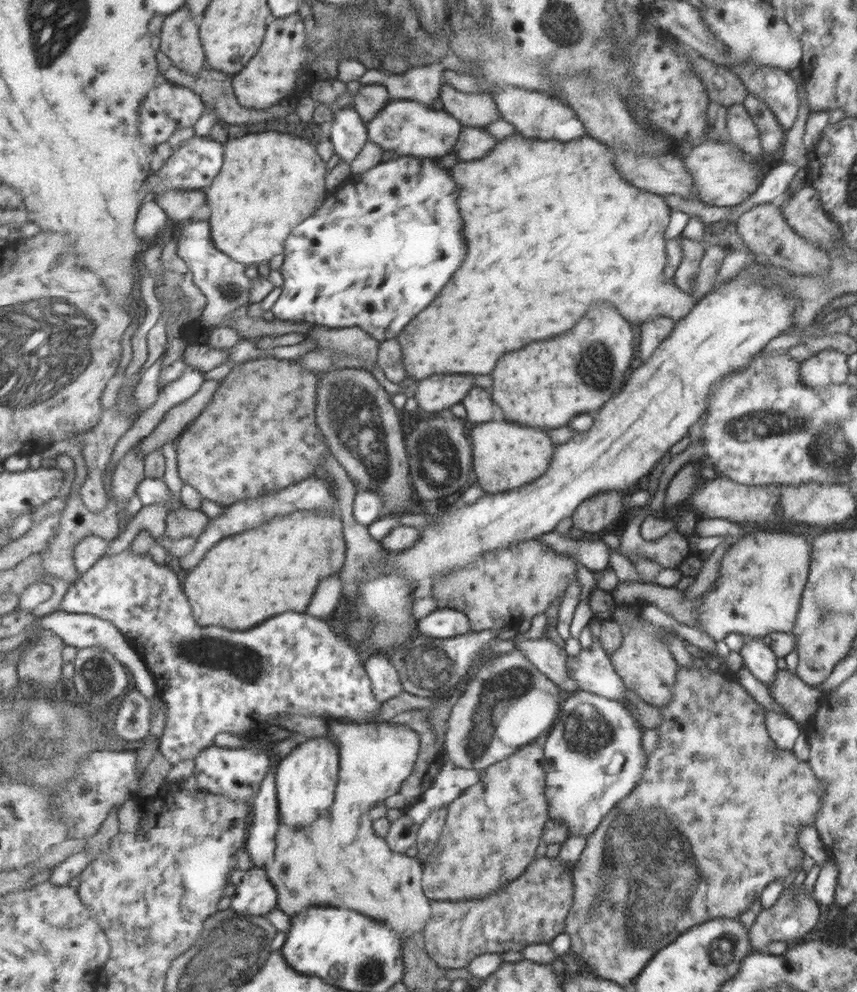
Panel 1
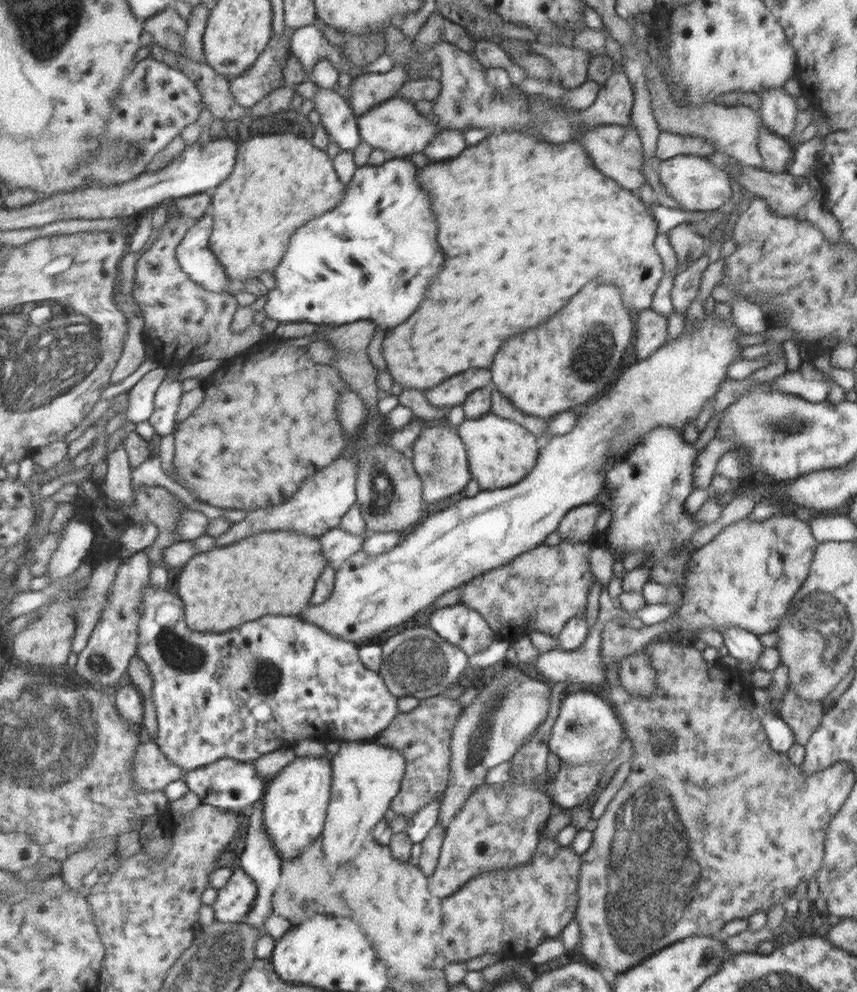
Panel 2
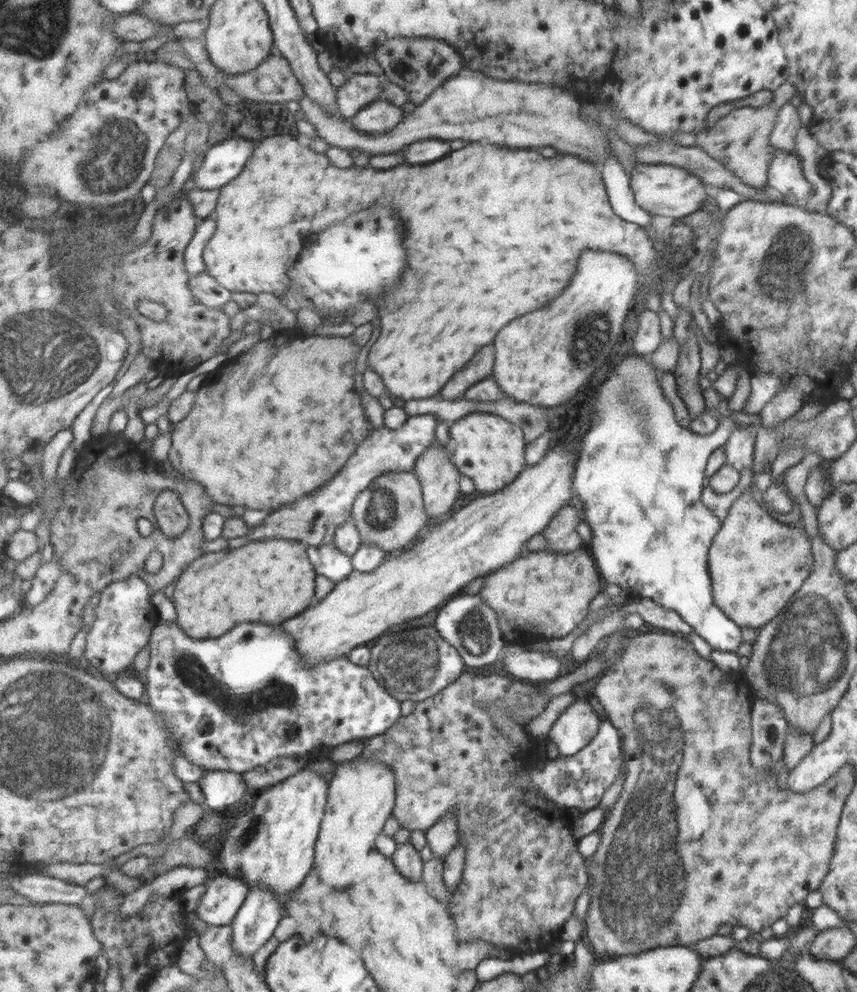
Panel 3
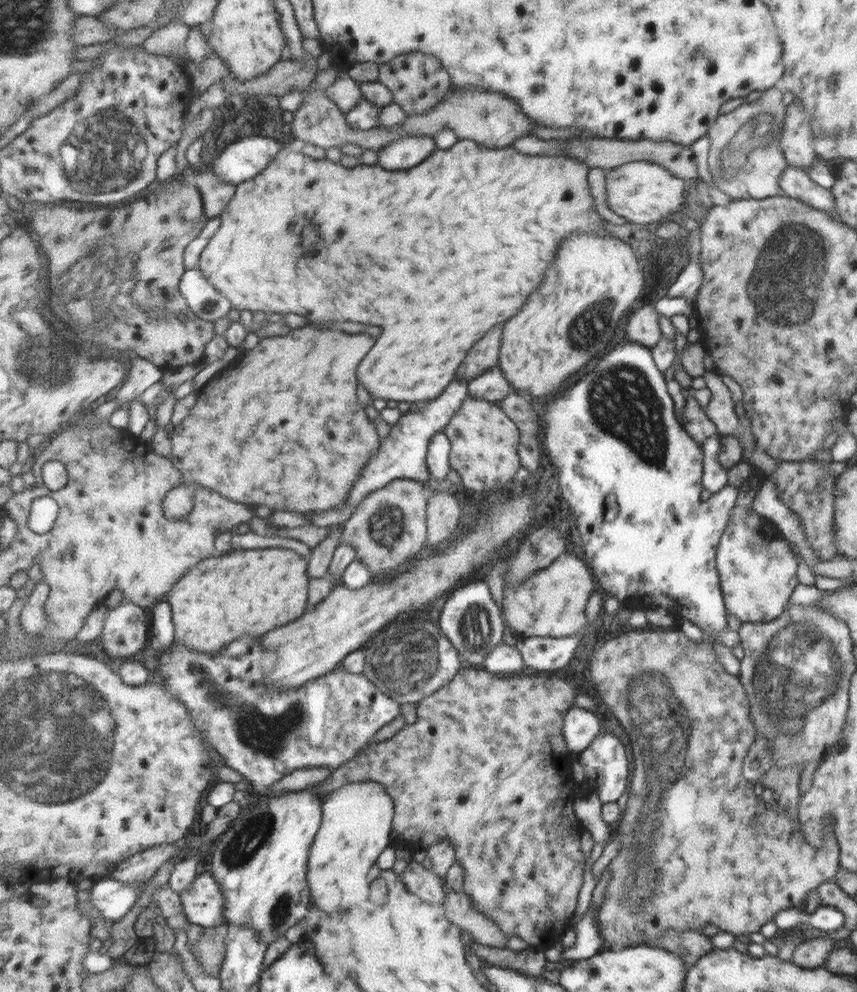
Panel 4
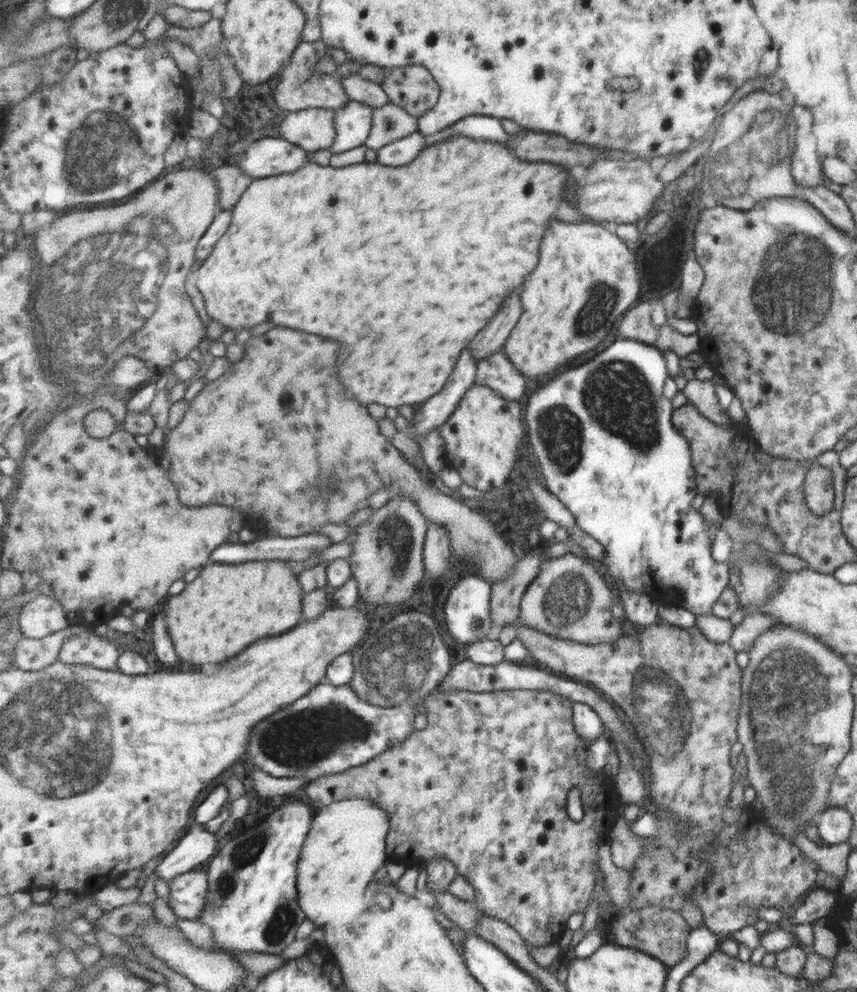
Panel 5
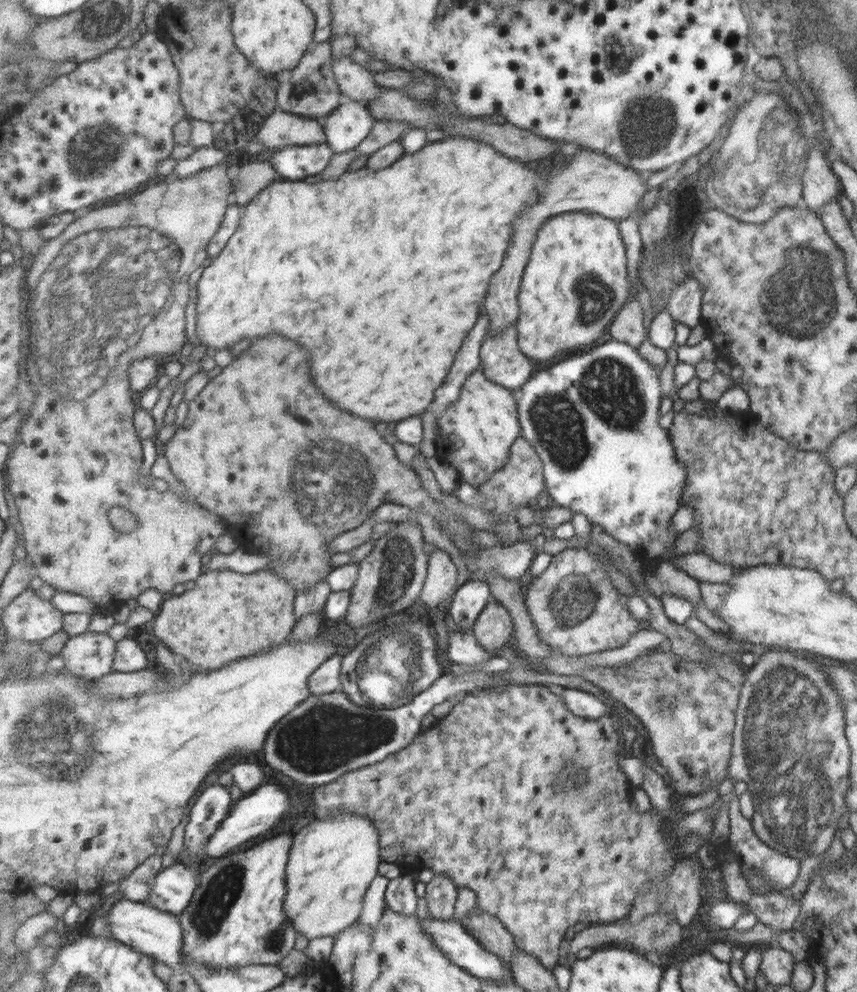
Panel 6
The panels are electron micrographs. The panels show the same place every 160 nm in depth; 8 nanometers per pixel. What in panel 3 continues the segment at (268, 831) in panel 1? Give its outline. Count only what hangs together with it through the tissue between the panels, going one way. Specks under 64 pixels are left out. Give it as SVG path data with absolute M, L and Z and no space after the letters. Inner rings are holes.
M263 885L251 887L238 916L230 924L234 947L244 957L253 959L257 950L273 937L282 916L282 904L273 889Z

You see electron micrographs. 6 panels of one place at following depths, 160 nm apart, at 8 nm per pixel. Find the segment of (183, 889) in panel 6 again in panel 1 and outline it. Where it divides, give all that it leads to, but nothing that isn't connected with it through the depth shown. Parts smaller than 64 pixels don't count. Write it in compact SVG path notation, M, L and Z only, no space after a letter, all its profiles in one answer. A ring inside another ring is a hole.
M253 867L236 885L231 909L242 915L266 915L278 908L278 890L264 868Z

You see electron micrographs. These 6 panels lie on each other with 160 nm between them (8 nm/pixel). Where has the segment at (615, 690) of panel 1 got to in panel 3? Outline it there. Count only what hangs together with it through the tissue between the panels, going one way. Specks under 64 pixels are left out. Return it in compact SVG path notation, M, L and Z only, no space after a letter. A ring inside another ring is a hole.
M507 643L507 651L501 656L505 670L515 676L517 680L535 682L540 680L555 680L564 671L557 657L537 650L519 647L517 644Z

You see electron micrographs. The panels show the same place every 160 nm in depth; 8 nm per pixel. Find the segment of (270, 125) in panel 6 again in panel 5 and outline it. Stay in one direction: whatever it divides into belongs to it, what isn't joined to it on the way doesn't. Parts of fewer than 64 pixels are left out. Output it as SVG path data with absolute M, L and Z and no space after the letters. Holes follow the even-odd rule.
M310 108L299 112L284 113L285 117L279 124L279 132L285 140L299 145L307 152L329 149L337 136L336 111L336 109Z

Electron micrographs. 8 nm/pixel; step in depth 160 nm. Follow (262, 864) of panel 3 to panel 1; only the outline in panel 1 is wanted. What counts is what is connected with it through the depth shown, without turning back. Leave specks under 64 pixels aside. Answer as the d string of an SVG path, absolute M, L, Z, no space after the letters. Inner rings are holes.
M329 734L326 737L315 737L302 740L279 763L277 773L277 794L281 818L295 829L303 828L315 822L323 810L327 810L335 802L341 769L340 746Z

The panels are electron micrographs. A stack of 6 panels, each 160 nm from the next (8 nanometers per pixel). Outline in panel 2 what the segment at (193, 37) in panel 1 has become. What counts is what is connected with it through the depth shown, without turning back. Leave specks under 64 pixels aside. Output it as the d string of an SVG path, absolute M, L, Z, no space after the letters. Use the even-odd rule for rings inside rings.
M169 6L163 13L144 20L143 31L151 34L154 44L183 55L187 26L188 20L183 20L181 14L173 6Z

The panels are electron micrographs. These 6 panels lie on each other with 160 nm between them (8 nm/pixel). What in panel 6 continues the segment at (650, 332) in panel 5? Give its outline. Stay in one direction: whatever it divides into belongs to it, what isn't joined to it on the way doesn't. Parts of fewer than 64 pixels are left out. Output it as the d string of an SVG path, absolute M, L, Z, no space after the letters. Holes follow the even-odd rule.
M632 298L631 302L627 302L627 306L623 306L623 310L619 310L619 318L611 322L610 338L627 343L629 346L639 346L647 338L642 325L642 317L643 311L639 301L637 298Z

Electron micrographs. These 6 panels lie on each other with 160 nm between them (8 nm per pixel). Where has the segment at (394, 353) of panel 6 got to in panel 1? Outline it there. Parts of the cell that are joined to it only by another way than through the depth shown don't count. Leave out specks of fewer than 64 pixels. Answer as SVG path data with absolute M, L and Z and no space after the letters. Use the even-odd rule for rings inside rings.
M281 132L245 134L229 137L225 143L225 160L217 178L205 189L206 204L210 208L212 238L219 250L231 255L237 262L247 266L271 260L285 248L287 236L297 224L306 221L323 200L331 193L326 180L327 164L317 154L317 148L303 140ZM517 132L509 138L504 138L493 147L493 151L483 159L473 161L461 160L450 168L450 173L456 178L462 188L462 196L458 205L463 212L463 220L467 222L467 240L471 242L471 258L467 258L467 266L459 270L455 276L455 282L439 294L439 302L431 306L431 310L425 310L407 326L407 330L398 336L403 347L404 365L408 376L415 381L423 380L437 374L491 374L499 362L499 358L507 352L521 350L523 346L535 342L535 340L547 340L557 334L569 332L597 302L613 302L613 306L623 314L623 318L630 319L631 324L639 327L643 321L660 315L671 317L674 322L684 318L695 304L695 298L685 291L671 288L671 282L665 282L663 278L663 266L665 266L665 239L663 231L669 222L669 208L665 204L663 195L651 194L640 189L623 178L616 169L615 154L609 150L609 146L599 139L585 135L584 137L563 142L557 139L543 140L526 137Z

